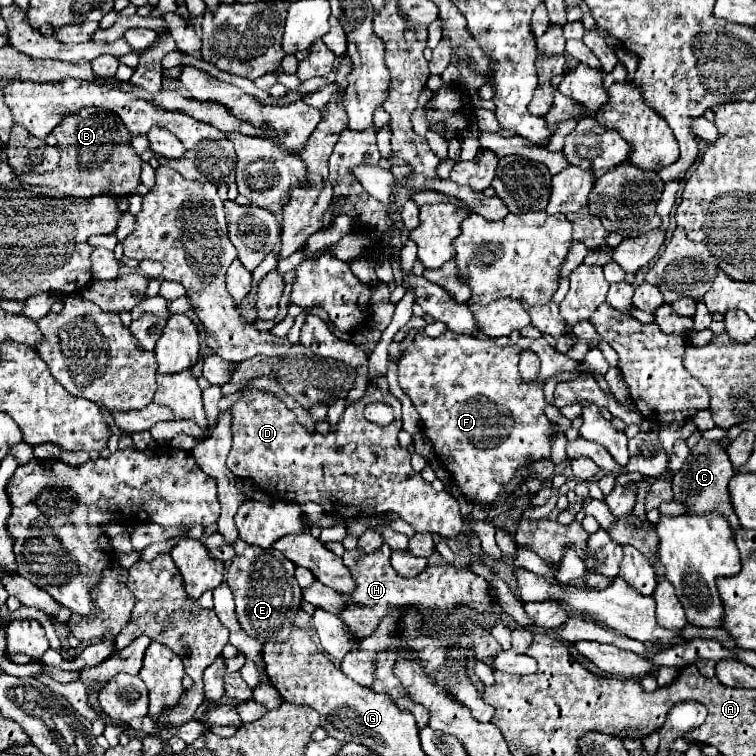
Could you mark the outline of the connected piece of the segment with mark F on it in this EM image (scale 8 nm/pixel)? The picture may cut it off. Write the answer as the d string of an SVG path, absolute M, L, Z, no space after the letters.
M449 330L441 334L441 338L417 336L399 360L399 386L417 408L425 438L431 440L437 458L449 470L451 478L457 482L463 496L473 504L493 504L501 490L511 482L519 466L527 462L527 458L539 460L551 454L551 440L547 436L547 432L551 430L551 420L547 420L547 416L543 414L543 390L539 390L539 386L535 384L525 384L517 368L519 354L523 350L531 350L539 356L539 382L559 372L575 372L579 364L571 360L567 354L561 354L553 346L549 346L545 338L523 338L515 346L501 348L489 338L477 340L473 336L455 334Z

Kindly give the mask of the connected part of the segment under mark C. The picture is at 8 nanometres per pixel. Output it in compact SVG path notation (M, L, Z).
M701 438L693 448L689 458L685 460L683 468L673 476L673 492L675 492L675 500L685 502L689 506L689 514L705 514L705 512L721 512L733 526L733 530L739 530L739 520L735 516L735 510L731 506L729 500L729 492L727 492L727 484L731 480L731 476L735 474L735 468L729 462L727 456L727 448L717 442L717 440L707 440Z

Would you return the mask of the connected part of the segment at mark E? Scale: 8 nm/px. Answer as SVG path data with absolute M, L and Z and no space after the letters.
M241 540L235 542L235 558L227 568L227 584L233 592L237 606L237 620L249 636L255 636L259 642L269 638L283 640L293 628L297 616L297 606L301 606L301 588L295 580L295 566L277 550L261 550L249 546Z

